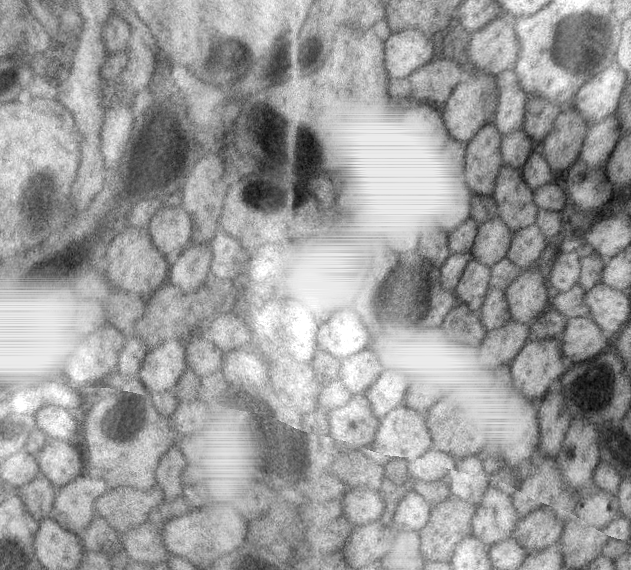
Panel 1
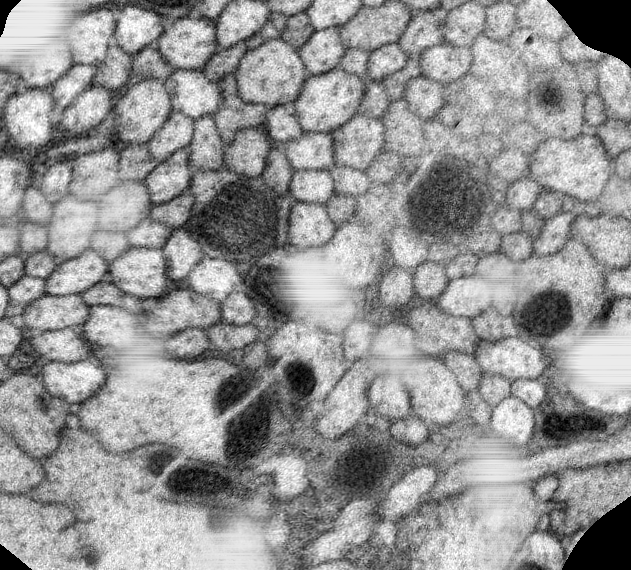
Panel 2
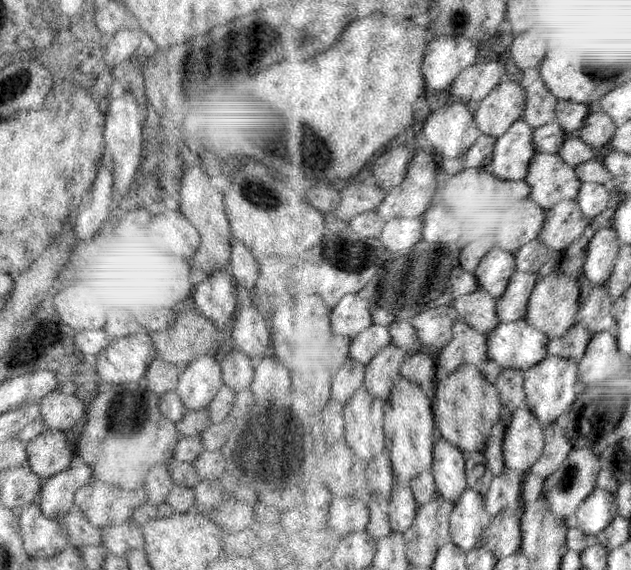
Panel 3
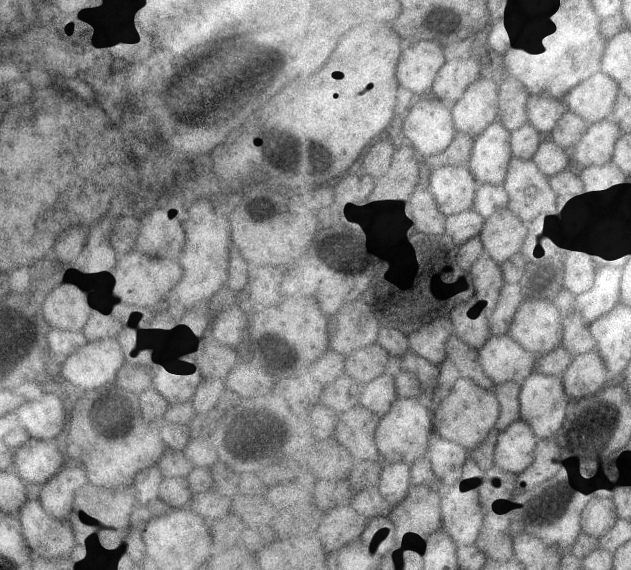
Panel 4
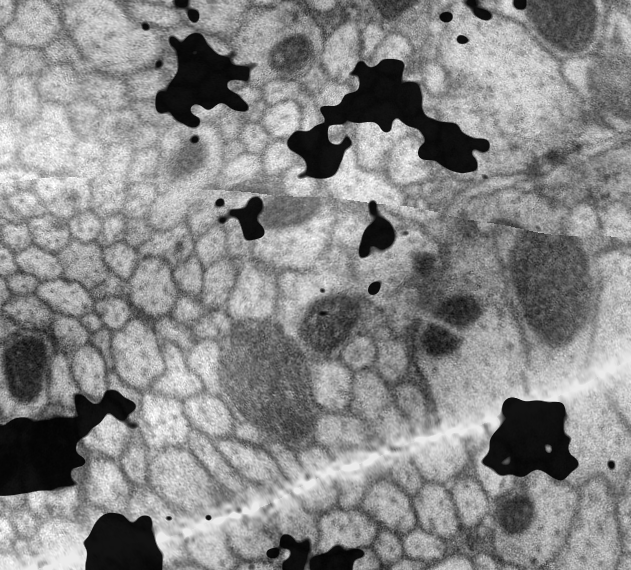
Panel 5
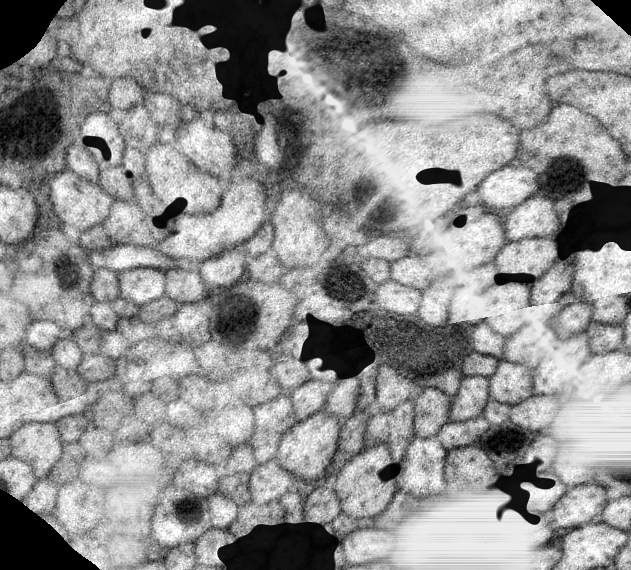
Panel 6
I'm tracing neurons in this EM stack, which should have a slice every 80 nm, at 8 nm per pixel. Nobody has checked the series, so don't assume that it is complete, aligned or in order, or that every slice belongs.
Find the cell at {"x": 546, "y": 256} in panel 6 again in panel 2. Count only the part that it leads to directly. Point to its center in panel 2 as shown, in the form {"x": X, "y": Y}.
{"x": 50, "y": 311}

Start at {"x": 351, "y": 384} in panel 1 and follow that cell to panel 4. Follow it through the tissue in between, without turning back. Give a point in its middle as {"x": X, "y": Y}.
{"x": 367, "y": 365}

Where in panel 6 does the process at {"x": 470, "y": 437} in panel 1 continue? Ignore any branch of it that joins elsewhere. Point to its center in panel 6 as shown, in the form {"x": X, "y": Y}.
{"x": 365, "y": 486}

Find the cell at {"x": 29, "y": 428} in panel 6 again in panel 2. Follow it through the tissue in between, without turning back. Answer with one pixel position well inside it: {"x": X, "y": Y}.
{"x": 619, "y": 90}

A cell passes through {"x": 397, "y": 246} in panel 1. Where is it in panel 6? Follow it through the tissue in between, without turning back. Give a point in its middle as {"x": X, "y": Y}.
{"x": 395, "y": 298}

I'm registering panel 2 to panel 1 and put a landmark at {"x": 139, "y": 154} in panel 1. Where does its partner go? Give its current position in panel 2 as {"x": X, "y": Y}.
{"x": 379, "y": 476}

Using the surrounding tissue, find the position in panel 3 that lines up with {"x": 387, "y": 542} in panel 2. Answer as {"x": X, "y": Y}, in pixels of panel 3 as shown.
{"x": 97, "y": 114}

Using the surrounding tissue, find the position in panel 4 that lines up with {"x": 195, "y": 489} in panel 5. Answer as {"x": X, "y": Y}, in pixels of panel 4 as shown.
{"x": 535, "y": 316}

